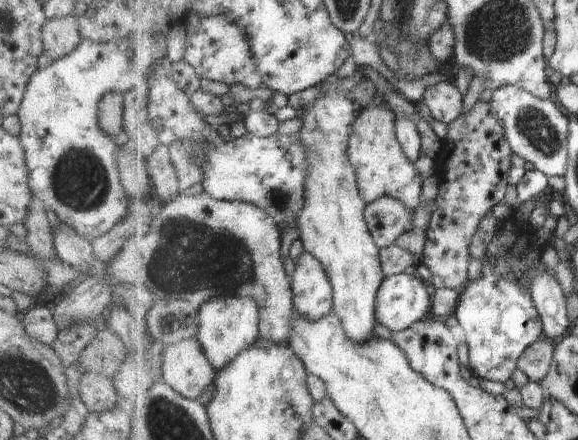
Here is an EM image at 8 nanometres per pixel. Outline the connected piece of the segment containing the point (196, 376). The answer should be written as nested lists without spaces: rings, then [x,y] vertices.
[[[199,339],[167,344],[163,359],[164,380],[175,391],[192,400],[199,400],[218,377],[218,370],[207,357]]]

